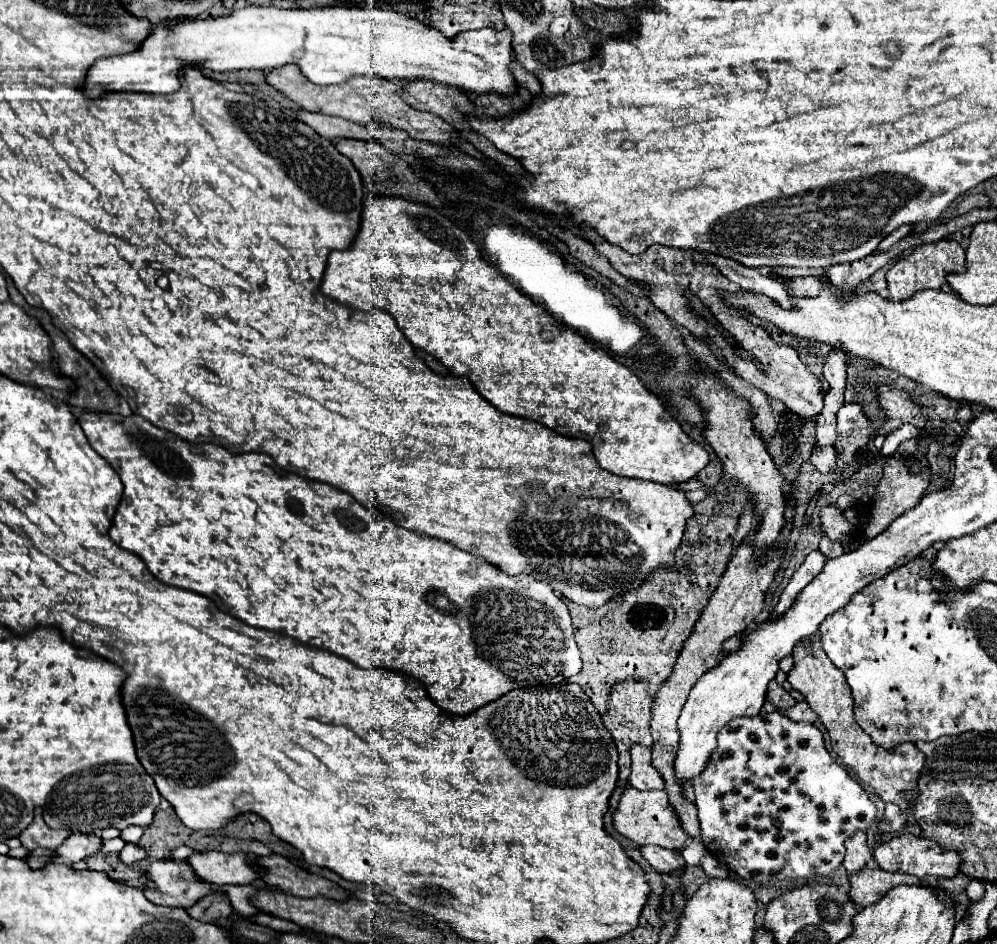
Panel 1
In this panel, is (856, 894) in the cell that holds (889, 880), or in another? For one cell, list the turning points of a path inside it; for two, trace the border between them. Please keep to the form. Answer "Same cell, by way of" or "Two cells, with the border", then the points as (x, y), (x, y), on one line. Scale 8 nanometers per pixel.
Same cell, by way of (873, 888)

